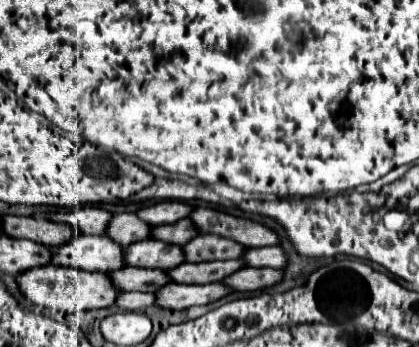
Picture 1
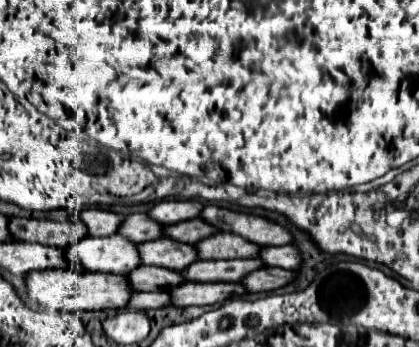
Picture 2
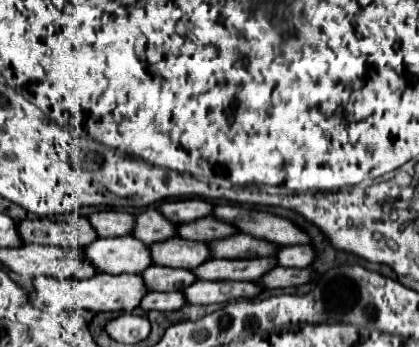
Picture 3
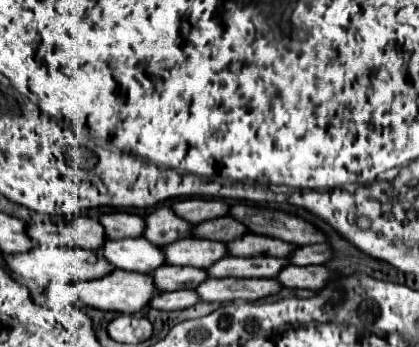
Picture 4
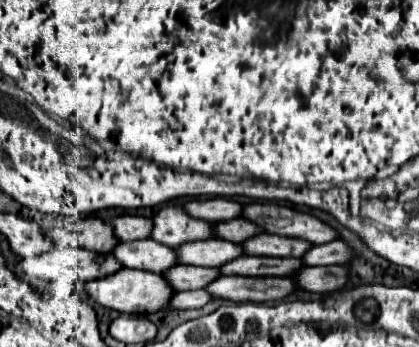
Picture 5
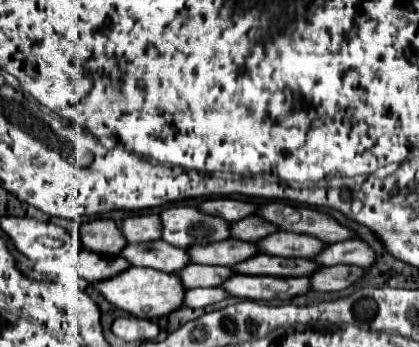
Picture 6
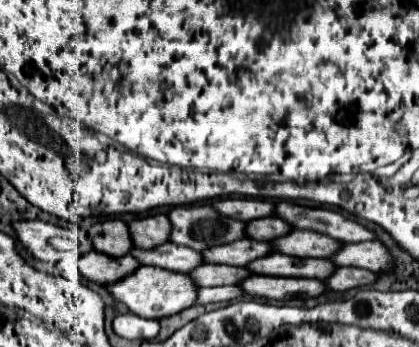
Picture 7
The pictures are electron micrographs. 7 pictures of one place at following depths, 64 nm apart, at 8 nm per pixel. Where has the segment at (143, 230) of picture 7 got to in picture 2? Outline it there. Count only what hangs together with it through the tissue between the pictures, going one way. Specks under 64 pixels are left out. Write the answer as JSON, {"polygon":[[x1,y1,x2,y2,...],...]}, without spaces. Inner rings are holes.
{"polygon":[[84,210,80,212,80,218,86,222,90,236,112,236,118,232,118,228,124,224,124,214,114,214,108,210]]}

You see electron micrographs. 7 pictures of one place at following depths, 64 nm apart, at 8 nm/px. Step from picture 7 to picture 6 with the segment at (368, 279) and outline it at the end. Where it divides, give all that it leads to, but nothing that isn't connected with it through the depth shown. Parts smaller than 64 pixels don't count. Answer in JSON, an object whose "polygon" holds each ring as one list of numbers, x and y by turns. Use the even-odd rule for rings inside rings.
{"polygon":[[324,266,310,276,312,288,320,292,338,292,364,276,364,270,358,266]]}

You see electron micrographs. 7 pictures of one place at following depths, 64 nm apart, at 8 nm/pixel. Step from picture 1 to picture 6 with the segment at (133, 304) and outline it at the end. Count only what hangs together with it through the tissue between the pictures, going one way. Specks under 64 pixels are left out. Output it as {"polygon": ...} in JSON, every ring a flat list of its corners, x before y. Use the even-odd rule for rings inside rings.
{"polygon":[[216,286,216,288,194,288,194,290,188,290,186,292,186,298,184,298,184,306,190,306,190,308,204,308,208,304,214,304,214,302,220,302,224,298,228,298,230,294]]}

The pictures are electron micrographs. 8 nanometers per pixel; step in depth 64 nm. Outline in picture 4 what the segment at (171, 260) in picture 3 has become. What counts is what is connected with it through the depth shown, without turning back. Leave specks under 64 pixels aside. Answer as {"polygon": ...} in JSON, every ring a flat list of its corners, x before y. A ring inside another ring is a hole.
{"polygon":[[188,238,178,240,164,248,166,262,174,266,196,266,196,268,210,268,220,258,228,256,228,246,224,242,202,240,202,238]]}

